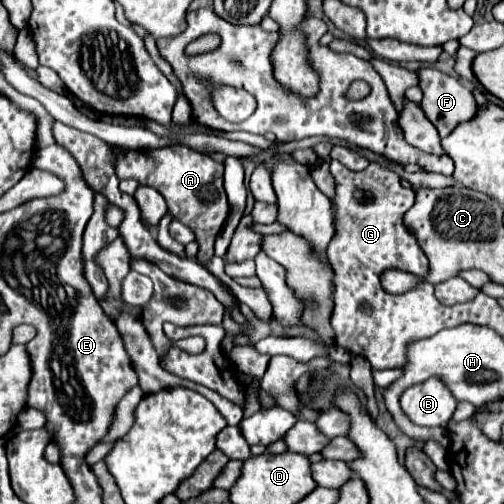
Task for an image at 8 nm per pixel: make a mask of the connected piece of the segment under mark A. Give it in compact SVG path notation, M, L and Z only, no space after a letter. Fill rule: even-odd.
M168 145L152 151L130 151L116 147L116 153L116 175L120 179L134 177L140 185L154 187L166 199L173 220L179 220L194 229L199 245L197 259L208 261L214 255L214 239L230 213L228 199L222 189L224 165L186 145Z

